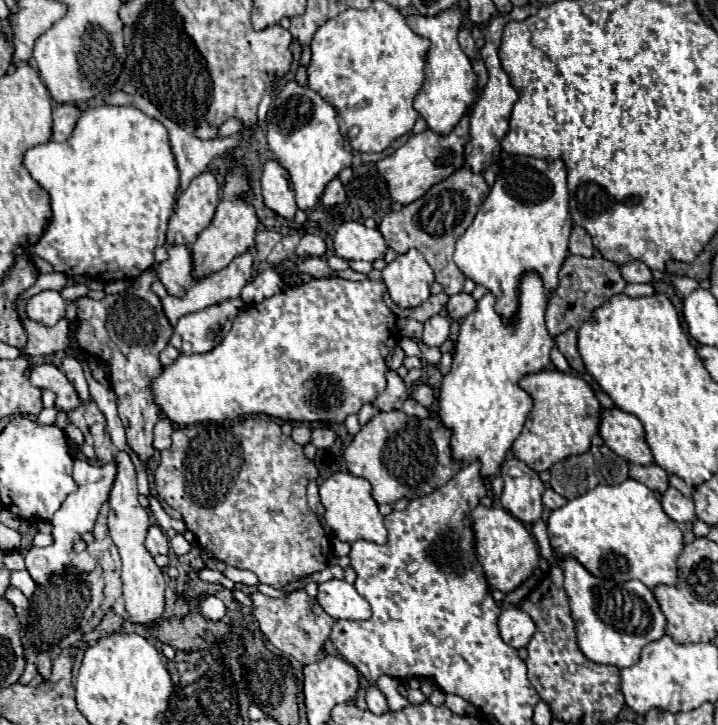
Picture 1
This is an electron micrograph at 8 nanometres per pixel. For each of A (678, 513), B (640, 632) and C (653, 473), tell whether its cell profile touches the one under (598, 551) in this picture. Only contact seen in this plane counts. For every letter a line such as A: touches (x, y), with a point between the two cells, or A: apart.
A: touches (667, 514)
B: touches (604, 577)
C: touches (642, 483)

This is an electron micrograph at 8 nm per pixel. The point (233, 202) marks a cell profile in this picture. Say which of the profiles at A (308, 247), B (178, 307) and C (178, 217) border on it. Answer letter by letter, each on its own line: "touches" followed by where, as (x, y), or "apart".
A: apart
B: touches (225, 267)
C: touches (211, 219)

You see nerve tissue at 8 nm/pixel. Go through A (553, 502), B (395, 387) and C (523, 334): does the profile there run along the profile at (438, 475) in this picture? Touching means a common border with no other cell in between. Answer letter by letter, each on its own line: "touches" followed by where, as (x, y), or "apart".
A: apart
B: touches (390, 410)
C: touches (449, 440)

